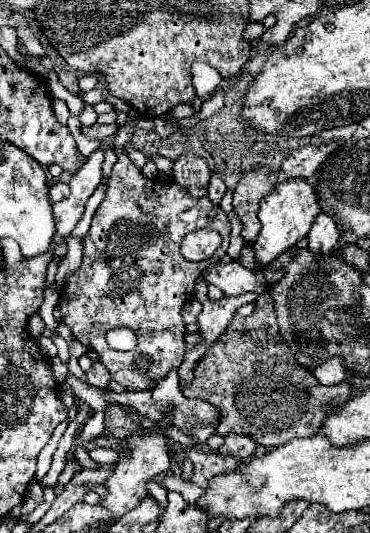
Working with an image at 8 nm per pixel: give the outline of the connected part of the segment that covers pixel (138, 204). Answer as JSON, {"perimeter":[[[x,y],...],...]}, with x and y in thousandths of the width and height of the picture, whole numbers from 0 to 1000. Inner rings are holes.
{"perimeter":[[[332,238],[316,250],[305,280],[316,306],[300,321],[289,366],[257,396],[246,430],[224,448],[224,490],[176,531],[159,583],[197,632],[268,666],[305,715],[349,734],[386,734],[414,730],[430,711],[495,681],[500,606],[489,580],[522,557],[532,523],[608,478],[619,463],[619,415],[603,392],[565,370],[527,373],[478,343],[397,336],[338,287]],[[543,426],[581,430],[603,445],[597,463],[559,490],[495,490],[484,471],[489,448]],[[311,614],[359,617],[376,636],[370,651],[354,659],[300,655],[284,629]],[[381,666],[414,677],[392,704],[359,696],[359,681]]]}

